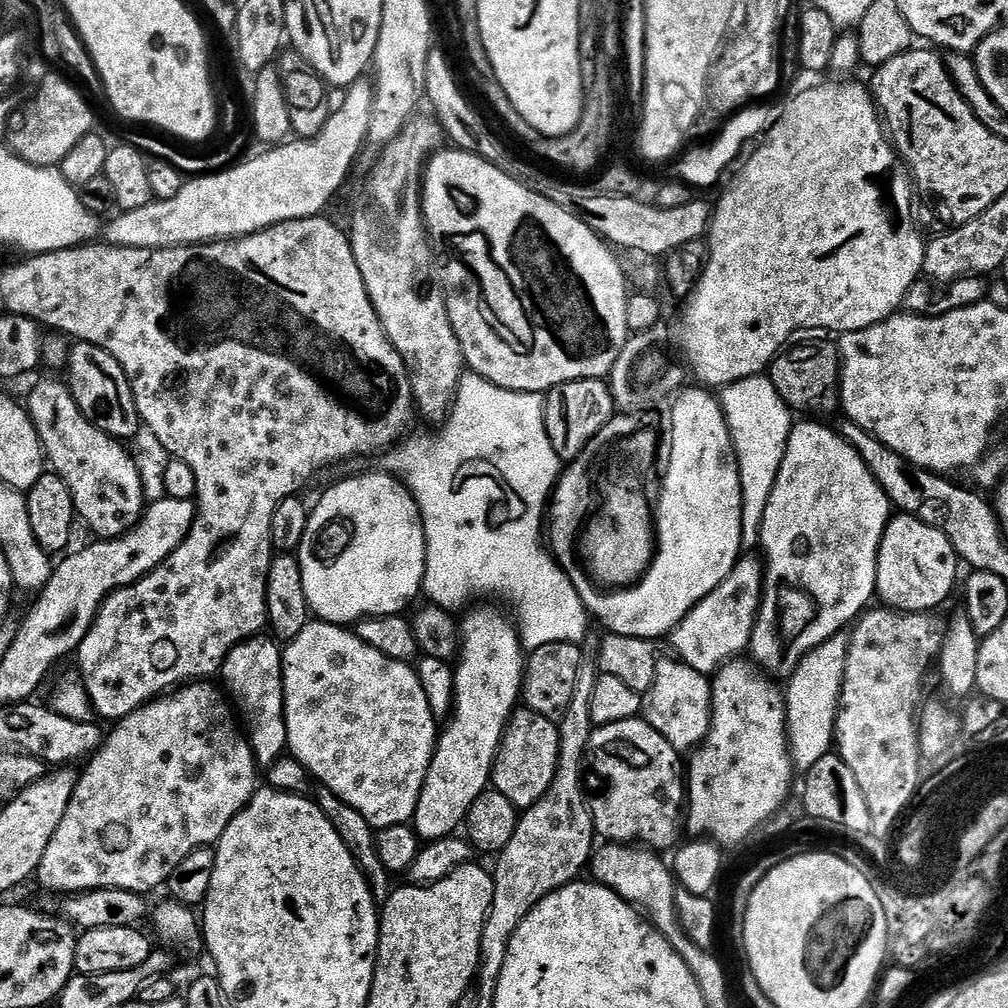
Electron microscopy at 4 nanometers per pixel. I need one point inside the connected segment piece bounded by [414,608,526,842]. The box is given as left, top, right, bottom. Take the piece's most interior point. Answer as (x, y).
(490, 678)

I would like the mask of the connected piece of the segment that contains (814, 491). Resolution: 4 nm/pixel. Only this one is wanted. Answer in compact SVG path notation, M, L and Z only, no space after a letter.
M818 422L795 423L787 442L786 454L779 468L778 478L775 479L774 490L767 499L766 511L760 527L761 547L766 548L764 595L761 597L760 610L756 618L755 630L752 632L750 652L753 659L771 675L783 678L789 677L795 671L803 657L813 649L826 643L833 635L843 631L848 622L853 623L875 597L877 584L877 566L880 556L881 540L892 517L892 503L884 488L874 478L872 471L866 466L861 454L843 435Z

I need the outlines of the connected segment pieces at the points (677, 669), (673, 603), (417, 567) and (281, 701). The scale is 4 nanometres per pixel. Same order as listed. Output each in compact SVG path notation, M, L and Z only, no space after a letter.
M661 659L656 681L646 693L646 720L678 750L695 749L712 727L712 686L705 673L671 659Z
M715 395L710 400L704 400L704 396L696 396L696 400L692 400L692 396L688 396L688 408L692 408L692 404L700 408L700 420L708 424L708 448L688 448L688 480L692 480L692 488L688 488L688 492L668 491L668 496L658 496L660 512L658 508L654 516L658 547L648 573L634 585L590 600L591 615L601 616L618 636L637 636L647 640L667 637L684 620L680 604L688 606L702 602L702 598L710 595L732 573L733 566L742 556L742 482L728 419L724 417L724 410Z
M379 471L352 476L334 485L311 509L298 559L304 573L308 607L320 615L317 617L321 621L348 626L369 616L395 616L403 613L403 608L416 595L421 595L428 570L428 535L420 505L403 480L387 471Z
M266 636L245 640L225 660L222 677L228 685L259 767L273 767L287 751L283 649Z

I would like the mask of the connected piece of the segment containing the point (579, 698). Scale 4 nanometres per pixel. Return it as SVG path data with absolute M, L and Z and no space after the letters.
M588 654L585 655L584 660L582 662L582 666L579 668L579 676L578 680L574 686L574 697L571 698L571 704L567 708L566 712L563 713L559 723L559 730L560 730L560 760L559 760L559 769L556 772L555 780L551 784L550 790L543 796L542 799L538 801L538 803L532 805L531 808L527 809L520 818L518 824L518 831L515 834L515 838L511 839L510 842L507 844L506 848L499 853L498 859L498 866L494 868L493 873L493 880L495 881L495 898L494 902L492 903L491 914L488 915L488 920L484 924L483 930L483 941L480 944L481 948L481 971L480 971L480 978L481 981L484 980L488 983L488 986L493 985L497 980L499 980L499 976L501 974L502 966L505 964L505 960L508 957L508 946L510 945L511 938L513 934L517 930L517 926L533 911L536 904L545 899L549 894L552 892L556 892L558 889L563 888L567 884L573 883L583 872L581 872L582 868L584 869L589 865L591 858L594 853L594 849L596 843L594 844L594 838L596 839L596 831L595 831L595 821L592 819L591 814L591 807L587 805L586 800L584 804L584 792L582 790L582 782L580 780L580 768L582 766L582 758L587 755L588 749L588 742L591 735L593 735L593 724L594 721L592 719L592 700L594 690L596 689L597 682L600 677L600 671L598 667L597 659L592 655Z

